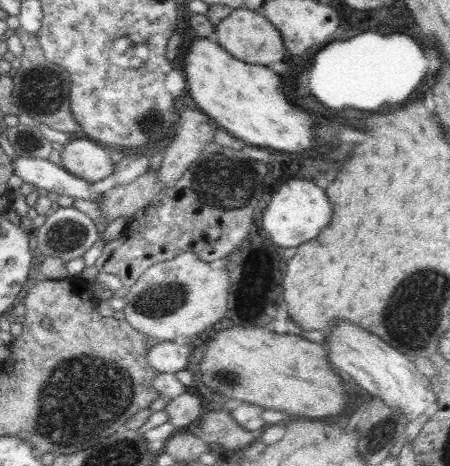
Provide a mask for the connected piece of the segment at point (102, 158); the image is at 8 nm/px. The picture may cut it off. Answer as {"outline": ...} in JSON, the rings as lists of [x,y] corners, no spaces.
{"outline":[[[76,139],[64,145],[60,165],[77,178],[97,182],[112,174],[114,164],[108,148],[89,139]]]}

